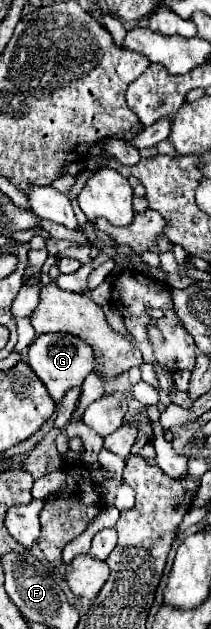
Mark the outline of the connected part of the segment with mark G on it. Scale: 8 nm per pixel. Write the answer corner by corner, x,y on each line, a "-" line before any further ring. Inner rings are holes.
48,333
48,335
38,335
34,339
34,343
30,345
26,363
42,379
42,383
46,385
48,393
52,395
52,399
56,403
60,403
60,399
72,387
80,387
82,381
86,379
86,375
92,373
96,359
94,359
92,347
88,343
84,343
82,339
78,339
74,335
68,335
68,333

